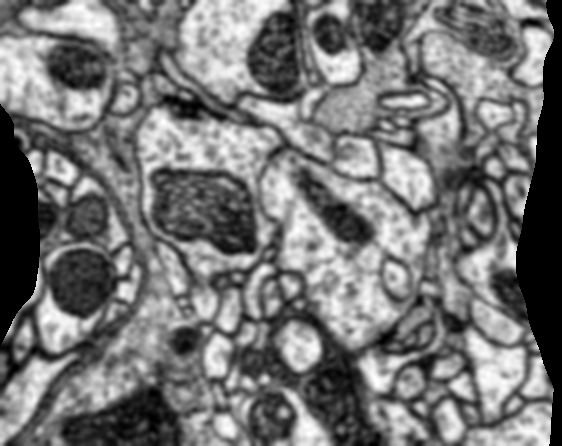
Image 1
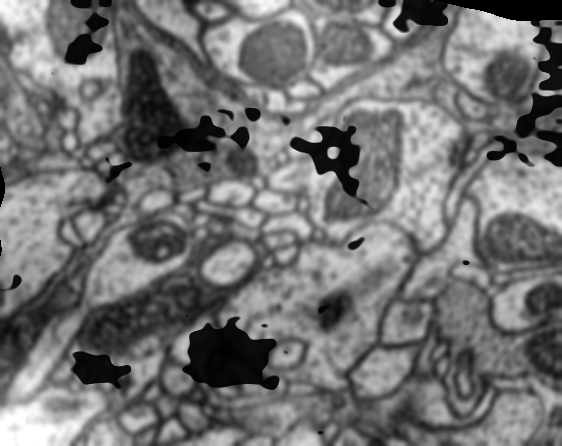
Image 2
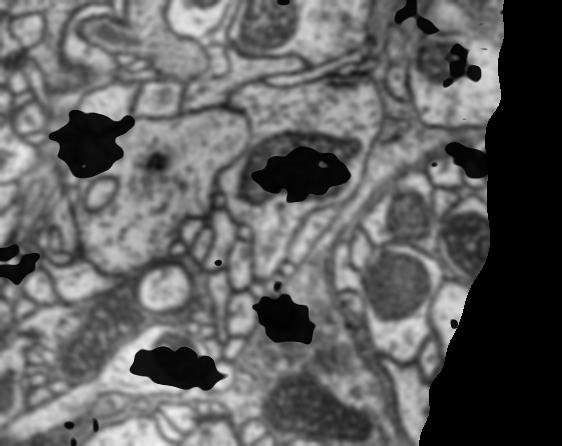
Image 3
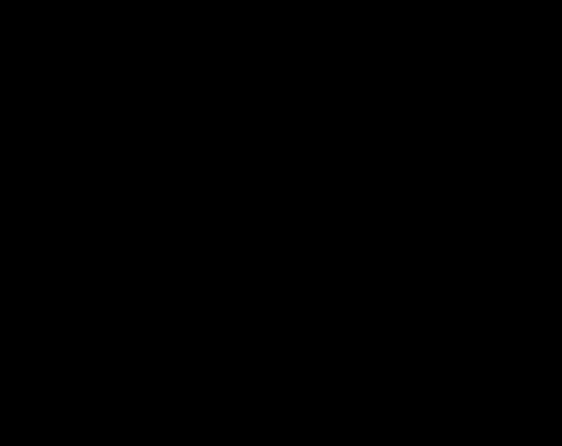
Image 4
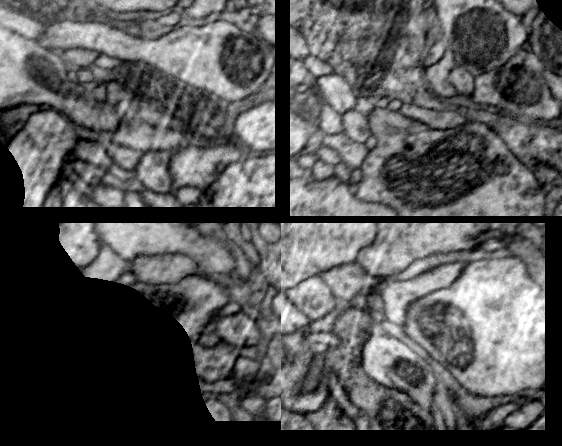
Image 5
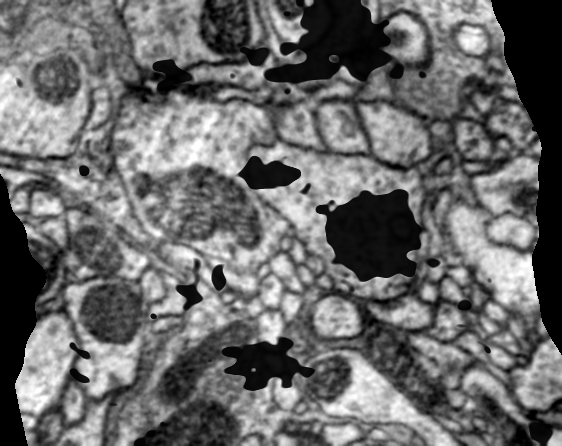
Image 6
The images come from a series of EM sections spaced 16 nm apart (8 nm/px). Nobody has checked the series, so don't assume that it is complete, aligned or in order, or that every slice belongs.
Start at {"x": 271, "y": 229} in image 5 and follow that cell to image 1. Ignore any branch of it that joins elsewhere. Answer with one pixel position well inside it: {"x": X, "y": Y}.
{"x": 395, "y": 275}

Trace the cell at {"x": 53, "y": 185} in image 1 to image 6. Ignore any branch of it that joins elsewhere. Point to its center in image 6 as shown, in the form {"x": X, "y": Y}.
{"x": 56, "y": 227}

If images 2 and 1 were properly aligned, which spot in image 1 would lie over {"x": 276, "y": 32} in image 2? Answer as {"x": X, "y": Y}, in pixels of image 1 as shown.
{"x": 61, "y": 274}

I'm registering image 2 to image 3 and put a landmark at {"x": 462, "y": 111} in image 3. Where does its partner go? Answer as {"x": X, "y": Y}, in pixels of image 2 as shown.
{"x": 467, "y": 36}

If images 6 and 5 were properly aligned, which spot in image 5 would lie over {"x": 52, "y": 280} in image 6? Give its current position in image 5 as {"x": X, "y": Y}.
{"x": 541, "y": 36}

